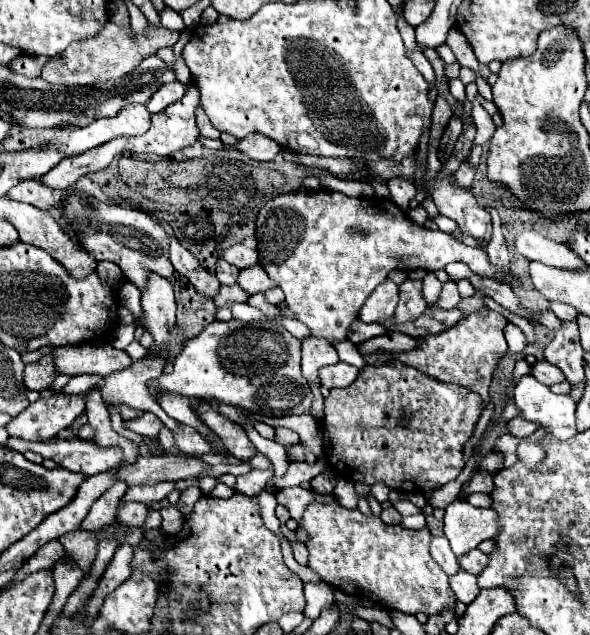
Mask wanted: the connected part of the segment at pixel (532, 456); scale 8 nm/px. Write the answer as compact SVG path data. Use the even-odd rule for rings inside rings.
M520 442L516 454L518 462L522 462L528 468L534 468L544 460L544 448L540 442Z

